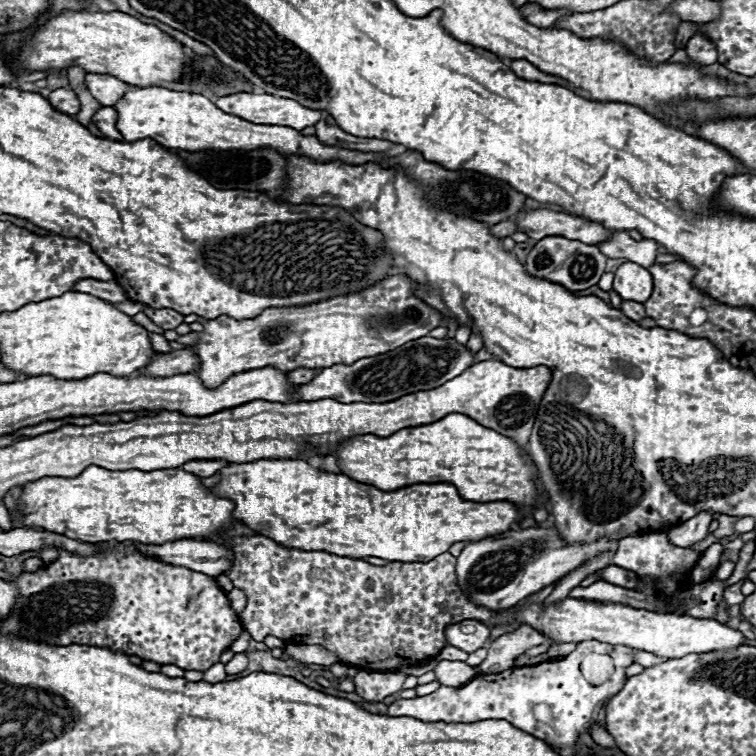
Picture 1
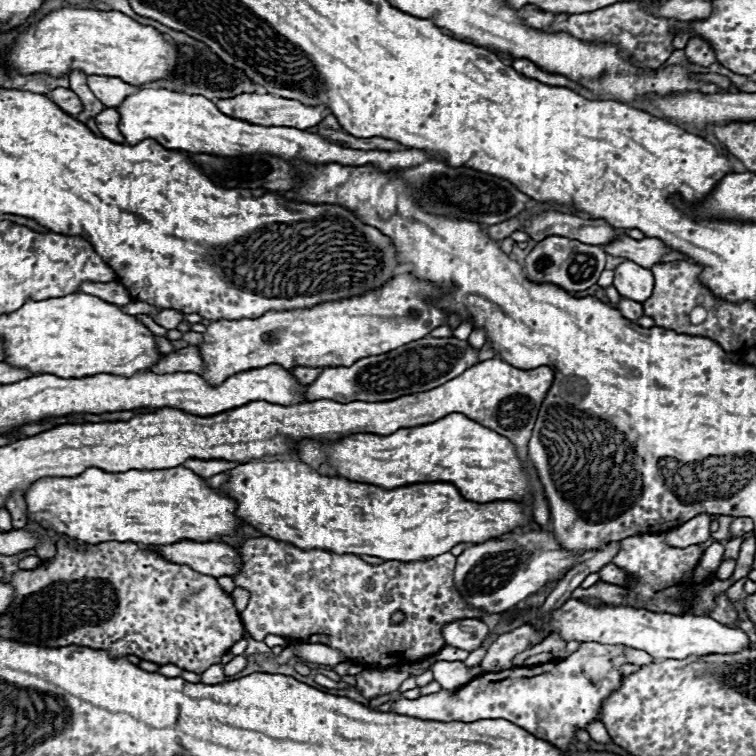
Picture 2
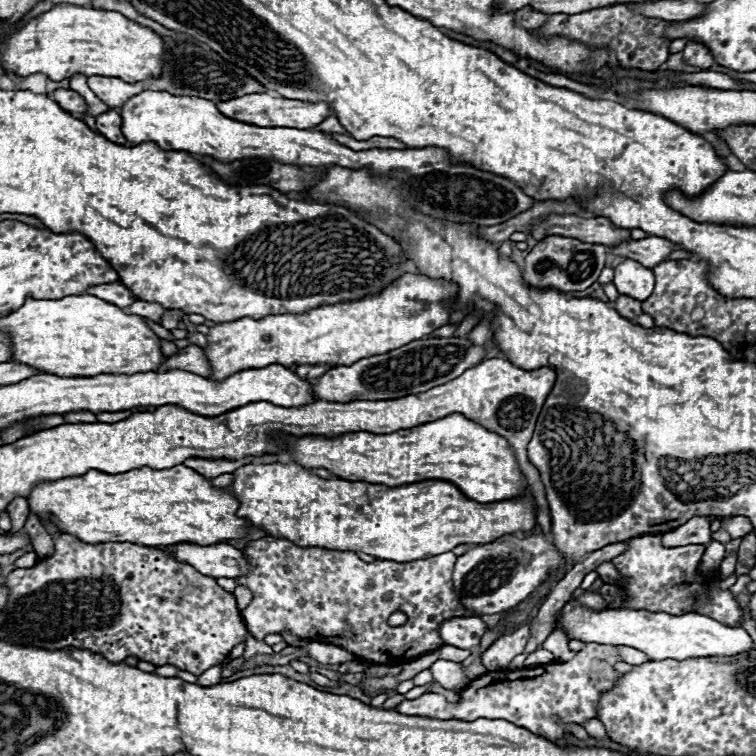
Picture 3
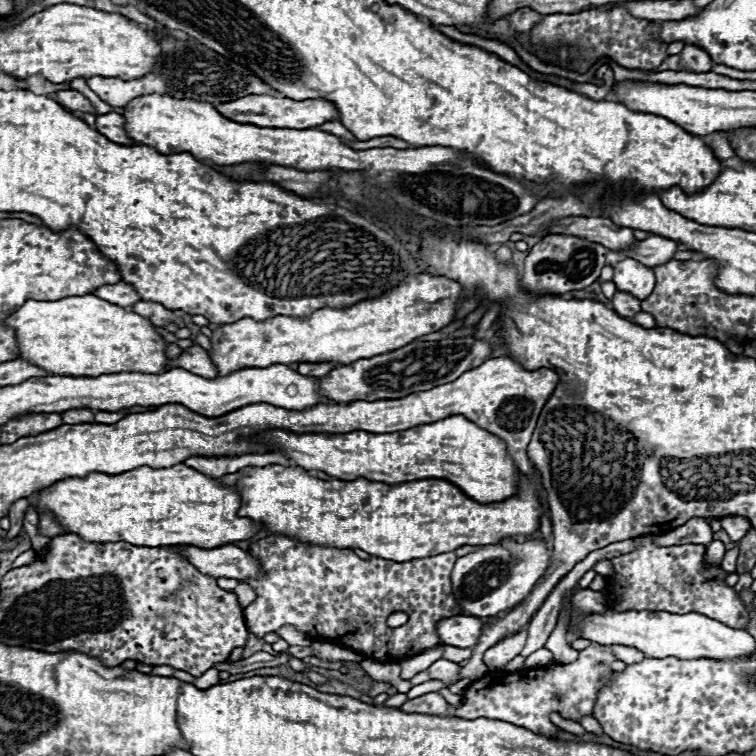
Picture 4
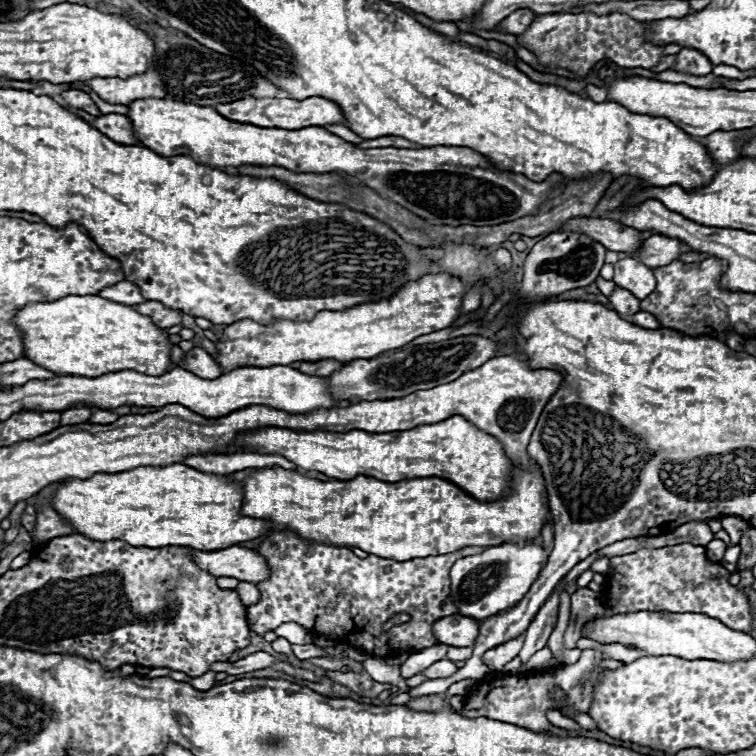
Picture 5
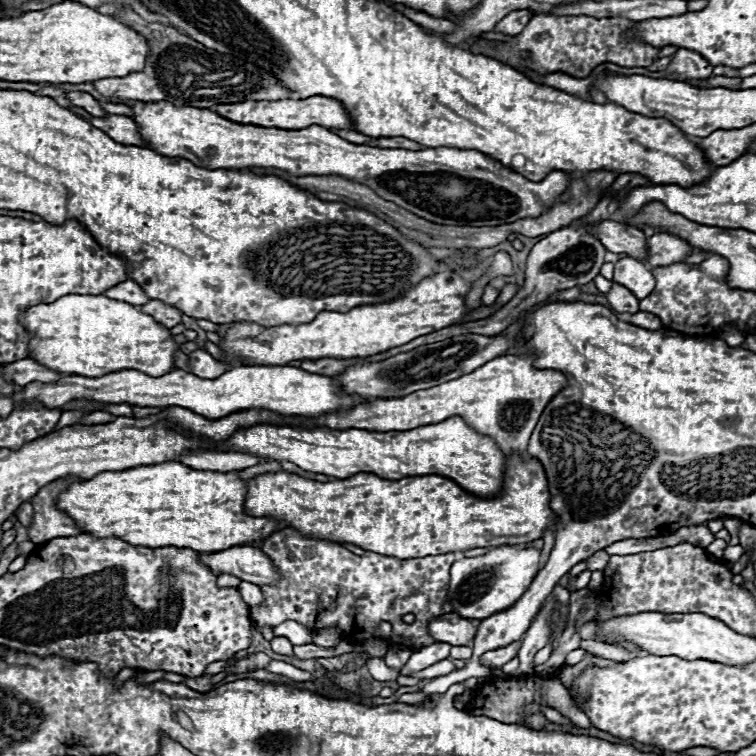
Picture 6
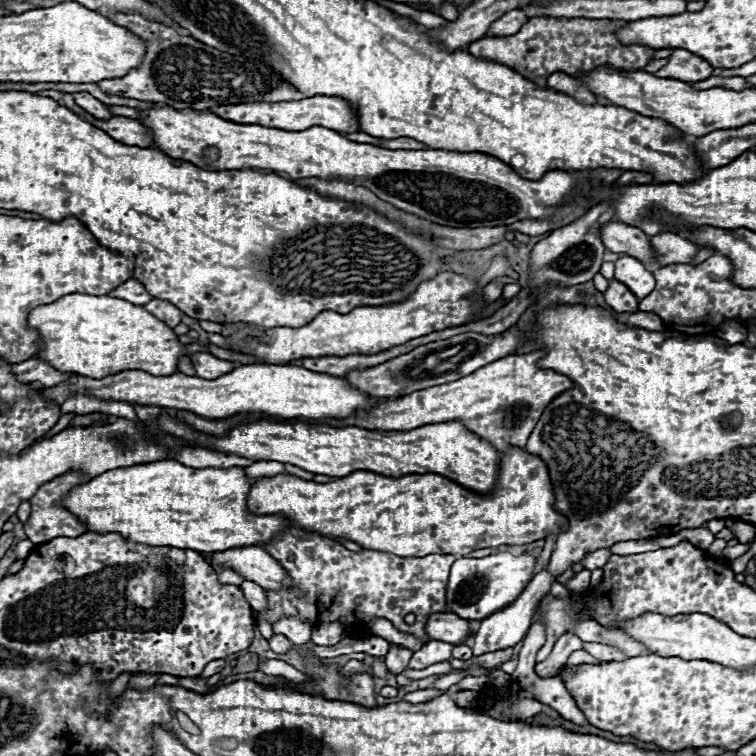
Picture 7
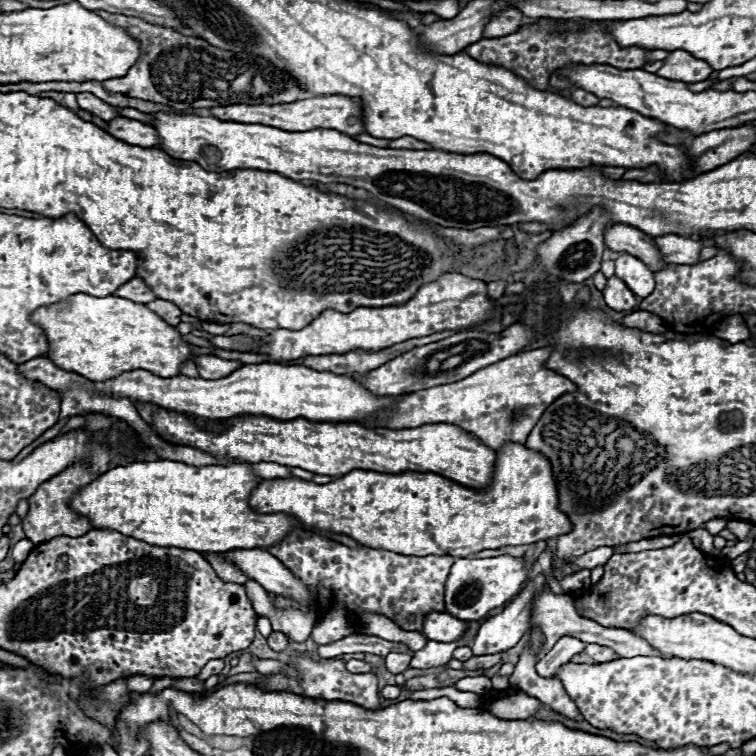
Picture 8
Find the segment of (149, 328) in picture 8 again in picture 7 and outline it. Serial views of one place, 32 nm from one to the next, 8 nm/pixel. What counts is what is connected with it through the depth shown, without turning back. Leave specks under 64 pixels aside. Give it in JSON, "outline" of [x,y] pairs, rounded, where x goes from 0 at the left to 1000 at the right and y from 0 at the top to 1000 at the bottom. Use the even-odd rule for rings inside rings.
{"outline":[[[90,389],[69,402],[56,402],[42,407],[37,413],[34,426],[40,434],[50,437],[50,444],[56,450],[48,474],[58,476],[61,481],[66,481],[79,492],[98,492],[103,497],[138,500],[164,489],[190,489],[201,497],[225,497],[228,492],[233,492],[238,468],[243,468],[243,458],[235,452],[235,444],[228,439],[228,434],[222,434],[206,418],[193,413],[190,405],[177,405],[159,394]]]}

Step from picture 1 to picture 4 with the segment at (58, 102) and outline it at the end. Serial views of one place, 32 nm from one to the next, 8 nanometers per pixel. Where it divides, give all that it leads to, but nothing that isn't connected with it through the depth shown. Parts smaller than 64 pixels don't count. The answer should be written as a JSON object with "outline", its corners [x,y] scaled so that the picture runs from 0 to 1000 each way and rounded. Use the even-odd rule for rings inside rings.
{"outline":[[[77,119],[74,122],[74,130],[77,135],[87,143],[87,146],[106,146],[106,148],[122,148],[122,140],[119,135],[101,119]]]}

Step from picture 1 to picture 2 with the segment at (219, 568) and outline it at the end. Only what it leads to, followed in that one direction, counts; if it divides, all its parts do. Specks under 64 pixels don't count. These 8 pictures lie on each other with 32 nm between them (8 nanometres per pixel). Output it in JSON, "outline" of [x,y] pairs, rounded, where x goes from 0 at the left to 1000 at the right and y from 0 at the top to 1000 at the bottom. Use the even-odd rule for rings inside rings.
{"outline":[[[238,714],[217,722],[196,722],[193,728],[209,730],[217,741],[251,749],[254,754],[283,765],[312,759],[312,749],[317,743],[312,728],[296,717]]]}

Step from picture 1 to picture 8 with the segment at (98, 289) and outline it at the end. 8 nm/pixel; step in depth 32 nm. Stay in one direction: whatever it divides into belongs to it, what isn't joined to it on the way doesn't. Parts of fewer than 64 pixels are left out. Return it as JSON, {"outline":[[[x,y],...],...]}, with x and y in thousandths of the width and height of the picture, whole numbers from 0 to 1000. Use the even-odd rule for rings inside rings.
{"outline":[[[175,368],[175,370],[169,370],[167,376],[161,376],[161,378],[151,386],[151,392],[175,397],[175,399],[180,399],[180,402],[196,402],[196,399],[206,397],[206,392],[201,389],[201,384],[198,384],[185,368]]]}

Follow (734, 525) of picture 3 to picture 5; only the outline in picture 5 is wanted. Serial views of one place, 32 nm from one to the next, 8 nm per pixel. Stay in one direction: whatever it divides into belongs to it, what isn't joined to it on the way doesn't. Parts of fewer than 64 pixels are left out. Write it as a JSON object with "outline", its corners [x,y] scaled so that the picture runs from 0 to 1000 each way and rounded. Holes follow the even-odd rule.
{"outline":[[[960,683],[960,685],[955,685],[955,698],[966,706],[968,720],[974,720],[974,714],[979,714],[979,709],[989,698],[989,693],[976,683]]]}

